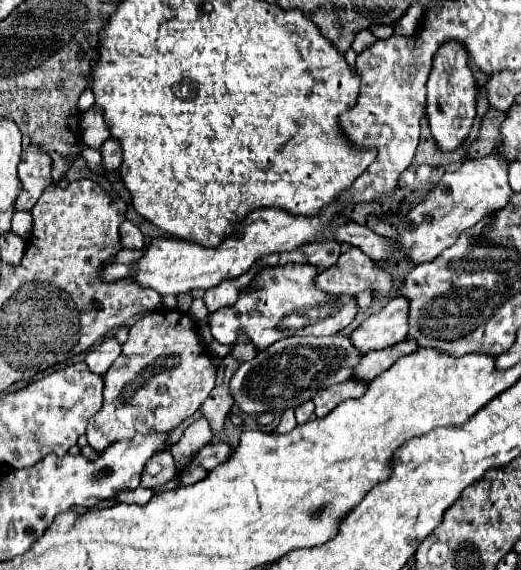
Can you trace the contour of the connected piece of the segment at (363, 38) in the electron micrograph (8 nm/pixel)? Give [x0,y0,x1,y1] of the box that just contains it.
[351,30,377,54]

